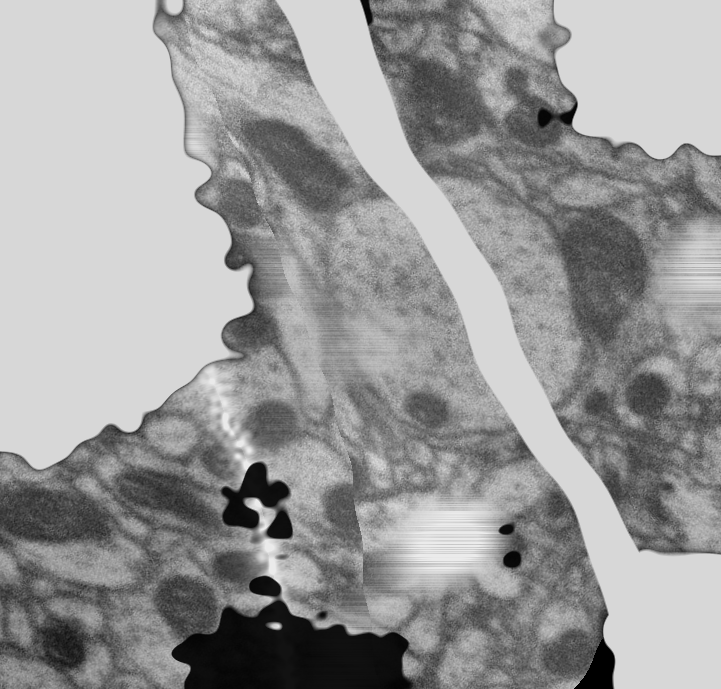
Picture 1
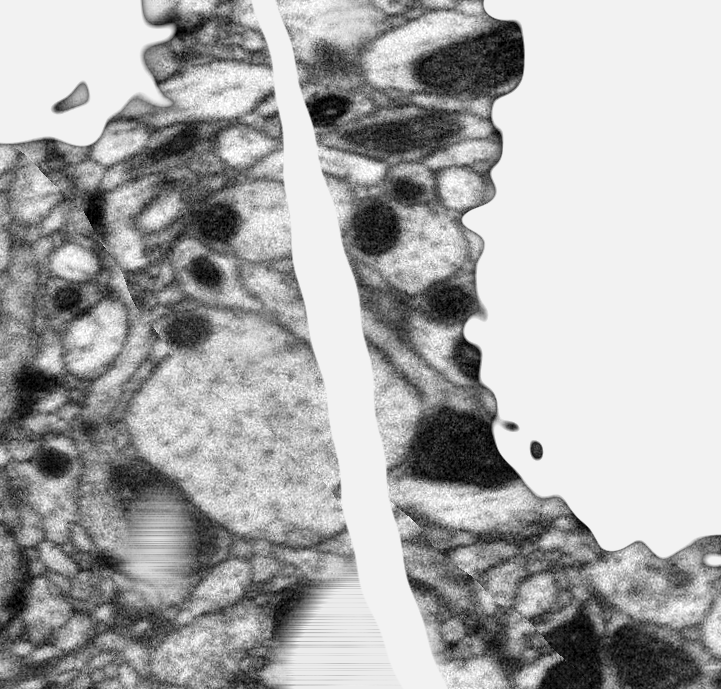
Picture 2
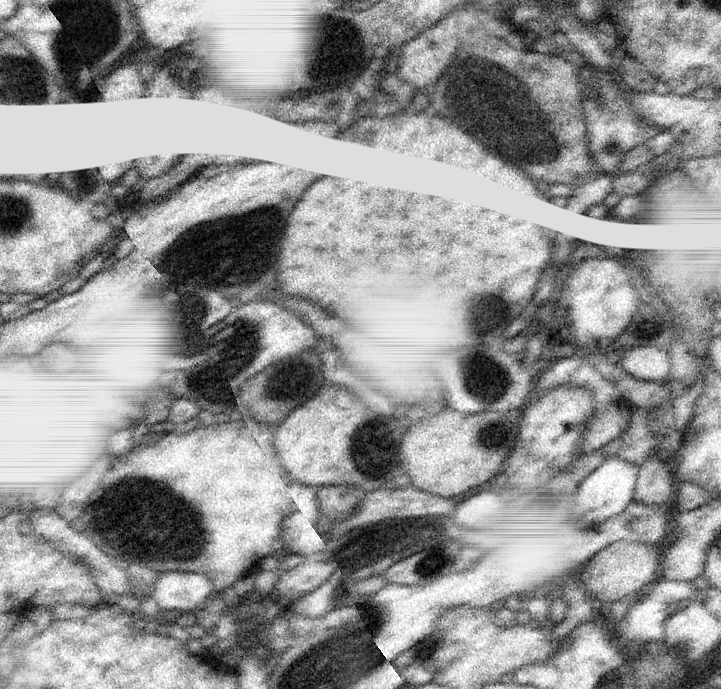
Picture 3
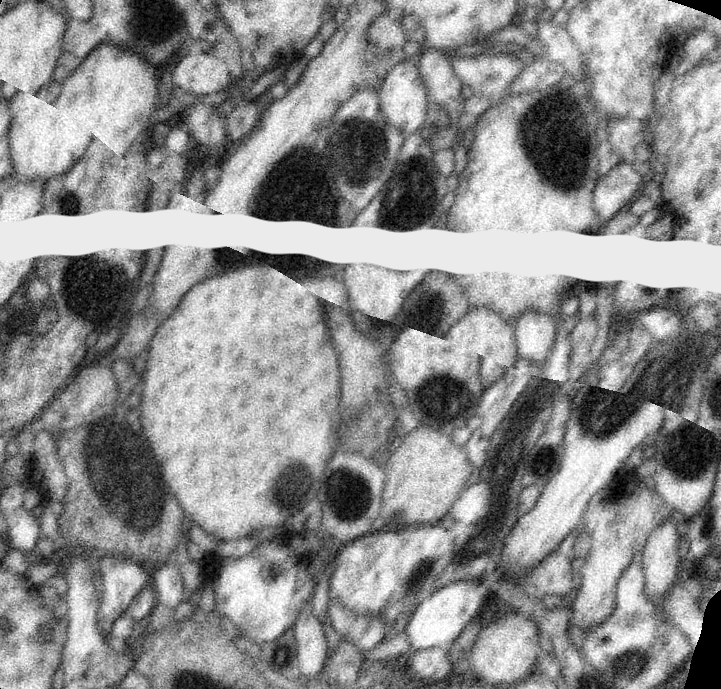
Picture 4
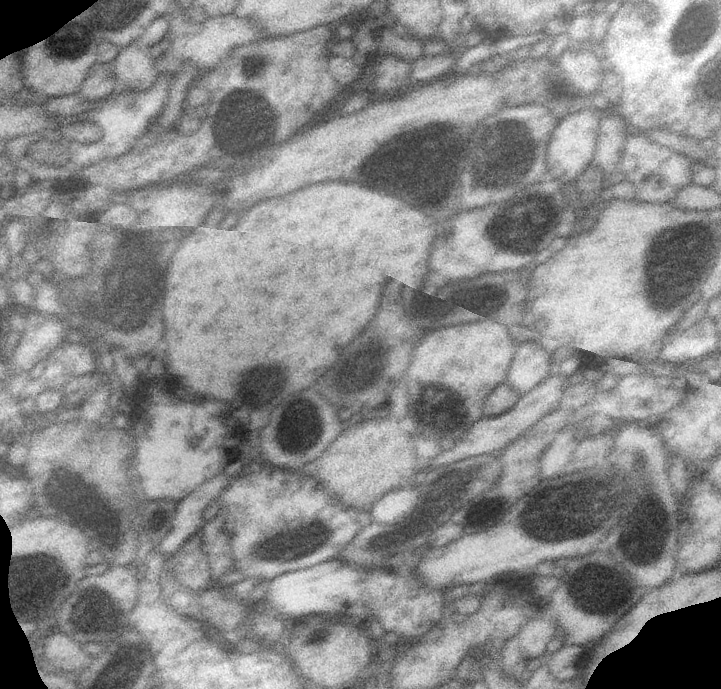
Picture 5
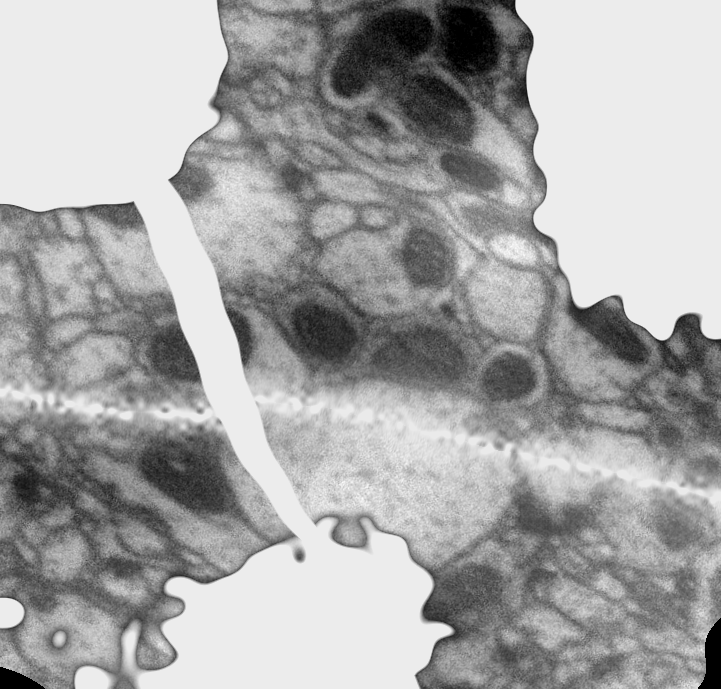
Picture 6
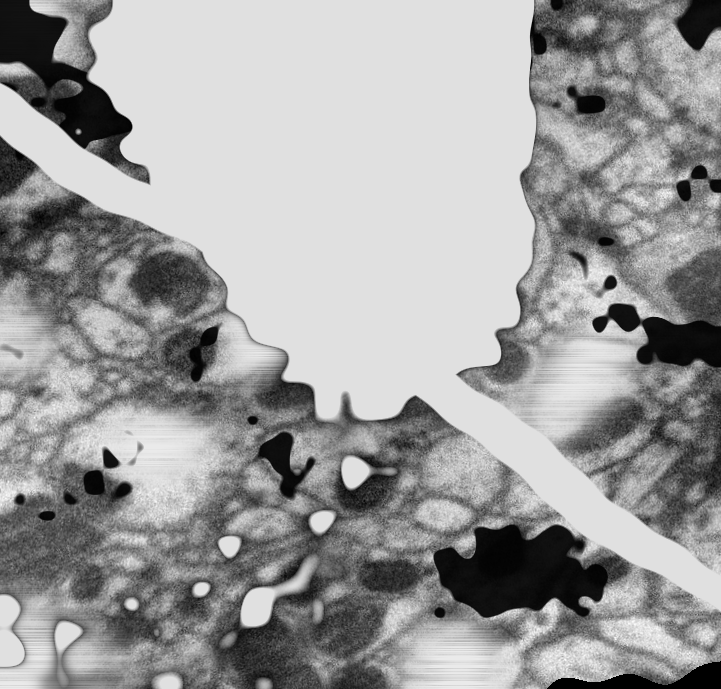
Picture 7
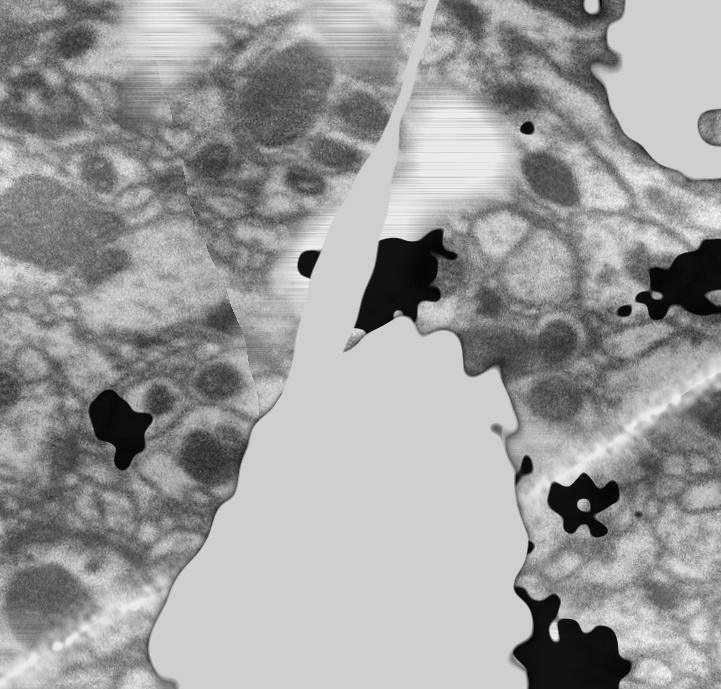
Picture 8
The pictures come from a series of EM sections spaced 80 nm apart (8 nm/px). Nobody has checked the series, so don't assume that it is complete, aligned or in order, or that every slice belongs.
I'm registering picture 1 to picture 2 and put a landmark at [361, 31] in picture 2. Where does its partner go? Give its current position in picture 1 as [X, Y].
[143, 611]

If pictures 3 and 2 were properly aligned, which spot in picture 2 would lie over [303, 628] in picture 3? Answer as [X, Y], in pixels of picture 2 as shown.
[485, 107]

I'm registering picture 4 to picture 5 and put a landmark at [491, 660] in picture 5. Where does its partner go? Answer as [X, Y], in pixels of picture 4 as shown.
[638, 576]

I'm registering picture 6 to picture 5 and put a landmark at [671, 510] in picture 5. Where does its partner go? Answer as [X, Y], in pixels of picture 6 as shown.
[368, 21]

